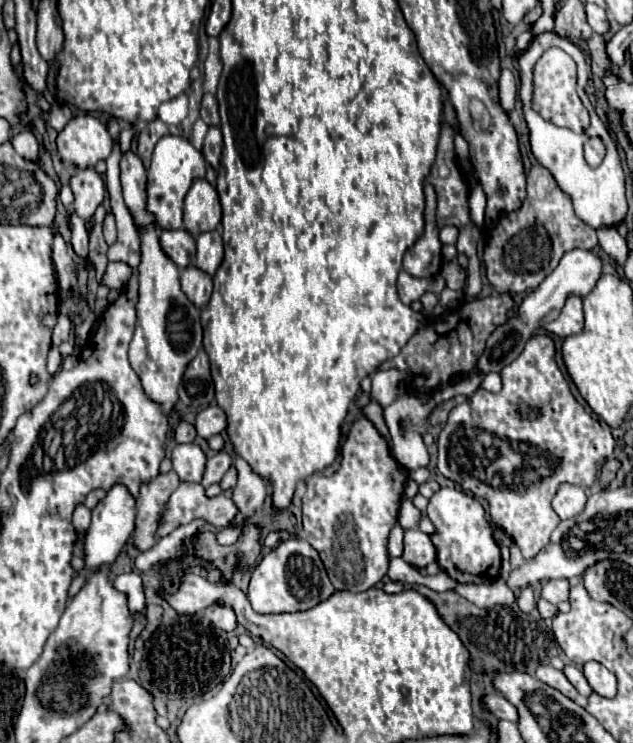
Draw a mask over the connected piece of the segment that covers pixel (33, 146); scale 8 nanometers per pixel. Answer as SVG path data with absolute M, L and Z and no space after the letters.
M29 130L17 132L11 136L11 144L13 148L27 160L37 160L37 140Z

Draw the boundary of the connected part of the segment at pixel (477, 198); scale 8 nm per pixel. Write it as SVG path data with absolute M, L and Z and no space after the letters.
M475 184L471 190L471 198L469 198L469 206L471 206L471 218L475 220L475 224L483 226L483 218L485 218L485 202L487 196L481 188L481 184Z

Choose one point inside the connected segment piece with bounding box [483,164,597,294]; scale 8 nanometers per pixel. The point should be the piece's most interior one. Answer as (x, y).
(525, 246)

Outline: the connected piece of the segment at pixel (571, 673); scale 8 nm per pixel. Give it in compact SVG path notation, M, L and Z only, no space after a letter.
M567 664L565 666L565 676L567 676L567 680L583 694L583 696L589 696L593 690L591 690L591 686L589 686L589 682L585 680L585 676L583 676L583 672L575 666L575 664Z

